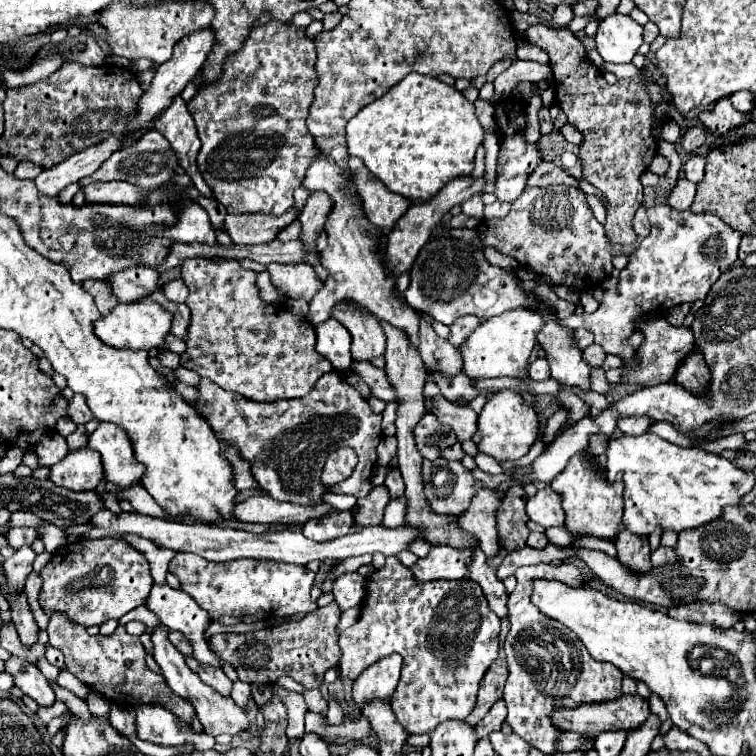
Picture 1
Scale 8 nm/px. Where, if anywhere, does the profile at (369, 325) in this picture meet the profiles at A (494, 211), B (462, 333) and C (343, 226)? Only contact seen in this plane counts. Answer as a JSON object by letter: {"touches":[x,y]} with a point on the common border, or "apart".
{"A":"apart","B":"apart","C":{"touches":[367,311]}}

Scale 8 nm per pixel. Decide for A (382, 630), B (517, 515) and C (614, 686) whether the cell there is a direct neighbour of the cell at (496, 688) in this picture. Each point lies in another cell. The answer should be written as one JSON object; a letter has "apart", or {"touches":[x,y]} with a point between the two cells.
{"A":{"touches":[487,669]},"B":"apart","C":{"touches":[505,657]}}

